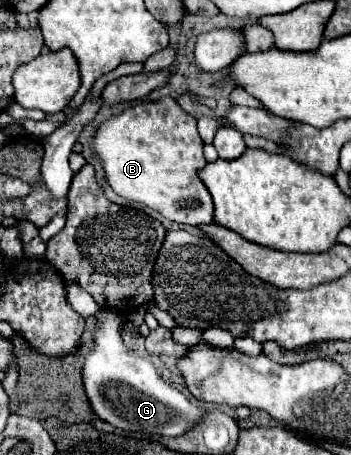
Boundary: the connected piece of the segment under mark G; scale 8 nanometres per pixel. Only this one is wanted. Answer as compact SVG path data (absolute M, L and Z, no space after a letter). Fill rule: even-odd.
M103 310L97 316L97 332L95 332L95 348L85 358L83 366L83 382L85 392L91 402L93 412L121 430L133 432L149 432L157 436L177 438L185 434L189 428L197 426L197 420L203 418L205 406L199 402L191 402L177 388L169 386L155 372L153 364L145 358L139 358L133 350L125 348L119 336L119 328L123 318L115 312Z

